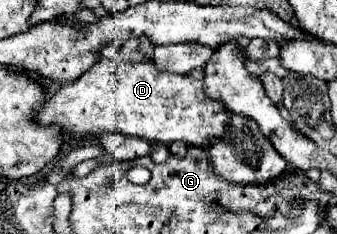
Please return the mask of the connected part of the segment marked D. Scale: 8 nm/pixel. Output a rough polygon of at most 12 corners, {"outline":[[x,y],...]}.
{"outline":[[128,40],[40,124],[208,150],[230,112]]}

